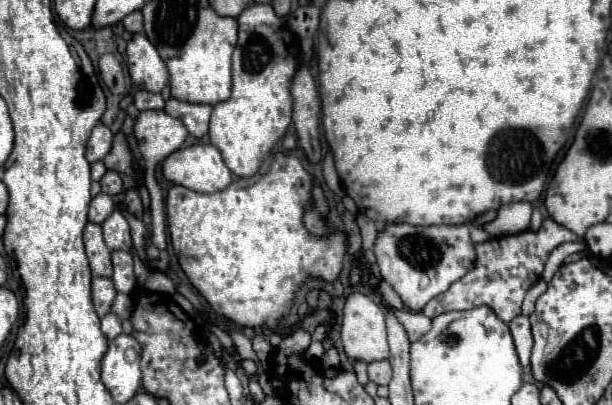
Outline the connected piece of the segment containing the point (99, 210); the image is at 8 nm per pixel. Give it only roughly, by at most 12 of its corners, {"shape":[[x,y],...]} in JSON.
{"shape":[[98,194],[90,202],[88,220],[102,224],[114,210],[108,194]]}

